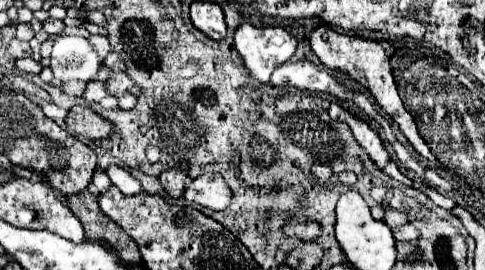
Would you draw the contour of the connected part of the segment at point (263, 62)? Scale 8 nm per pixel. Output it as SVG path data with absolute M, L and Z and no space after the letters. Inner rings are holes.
M243 22L233 32L233 44L243 56L251 76L259 82L269 82L275 68L291 60L297 50L295 36L283 26L255 26Z

